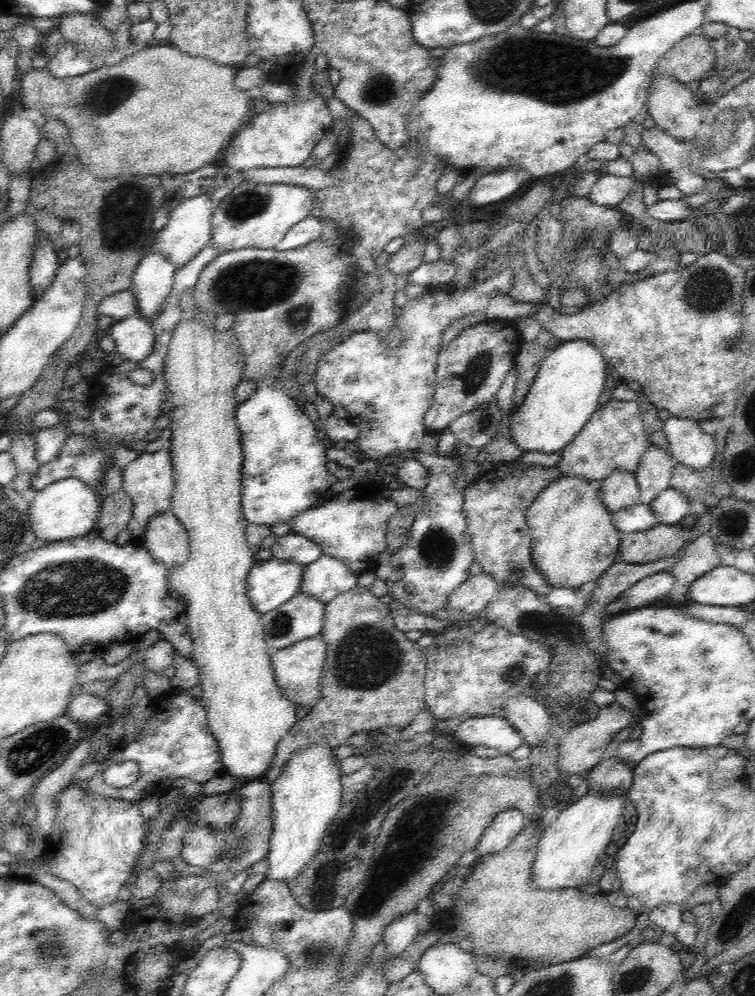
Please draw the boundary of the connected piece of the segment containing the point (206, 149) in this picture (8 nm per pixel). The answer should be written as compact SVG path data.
M148 45L135 50L130 56L123 56L121 59L108 62L103 66L98 66L94 70L85 72L80 76L56 78L50 74L47 68L37 69L32 67L21 76L19 96L22 98L22 104L24 104L28 115L33 115L41 121L58 118L66 124L69 128L71 142L78 149L80 162L82 162L95 177L109 179L124 175L136 176L136 174L144 174L144 177L146 177L152 176L152 174L162 174L162 172L188 174L188 172L194 172L196 168L202 168L204 164L214 162L214 160L220 156L220 152L230 144L230 140L234 138L234 134L238 134L240 129L250 122L250 118L252 118L254 112L259 107L244 91L234 86L234 76L236 76L237 71L238 67L222 65L210 59L190 56L178 50L173 45Z

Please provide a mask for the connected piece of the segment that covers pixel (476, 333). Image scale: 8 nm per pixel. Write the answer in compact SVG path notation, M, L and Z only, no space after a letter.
M487 319L465 327L446 344L437 358L436 394L425 416L428 432L442 432L458 416L496 400L505 378L513 374L514 358L523 342L516 319Z

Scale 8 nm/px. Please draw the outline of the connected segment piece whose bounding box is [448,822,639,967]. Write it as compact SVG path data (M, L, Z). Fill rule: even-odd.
M538 822L527 823L510 846L496 854L479 857L474 862L476 866L470 867L470 876L464 878L462 891L453 898L454 905L448 911L452 911L456 917L455 928L465 930L474 948L472 953L478 960L498 959L502 954L508 954L510 961L522 963L534 960L543 967L548 967L586 956L592 948L624 934L632 936L638 913L628 905L625 908L612 907L602 891L594 895L580 892L577 888L542 891L534 887L532 866L543 830L544 827Z

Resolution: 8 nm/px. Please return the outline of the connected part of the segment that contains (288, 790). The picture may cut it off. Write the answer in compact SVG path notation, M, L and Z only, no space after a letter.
M316 742L310 746L304 746L292 756L281 768L280 775L272 782L272 812L270 822L270 851L268 851L268 871L265 876L268 879L288 882L293 880L307 865L320 849L320 842L328 830L329 824L338 816L342 805L343 776L340 763L330 748L323 742Z

